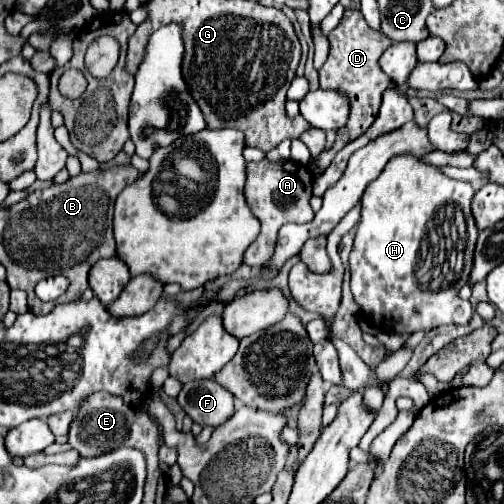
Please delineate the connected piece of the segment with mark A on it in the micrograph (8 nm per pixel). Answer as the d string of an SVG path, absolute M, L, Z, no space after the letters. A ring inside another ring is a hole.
M260 160L260 162L248 162L246 164L246 188L244 196L246 202L252 210L252 214L260 220L262 230L256 242L252 242L246 252L244 252L244 264L248 266L262 266L274 252L276 244L276 234L280 226L286 222L310 222L314 218L314 212L310 208L310 198L312 198L312 180L314 176L310 170L302 164L296 164L292 160L274 164L270 160Z

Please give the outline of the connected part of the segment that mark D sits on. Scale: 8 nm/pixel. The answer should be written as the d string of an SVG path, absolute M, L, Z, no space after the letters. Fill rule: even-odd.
M348 8L344 12L340 24L330 32L328 40L330 40L330 56L328 56L326 64L320 68L320 88L322 90L340 90L342 94L348 94L350 118L336 132L336 142L334 142L332 150L324 150L324 154L320 154L320 158L314 158L312 162L308 162L310 170L320 170L320 172L324 172L330 166L332 158L336 156L338 150L344 148L344 144L356 140L372 126L372 122L378 116L378 108L380 108L384 90L394 86L394 82L378 66L378 58L392 44L392 40L386 38L382 32L372 30L366 24L360 10Z

